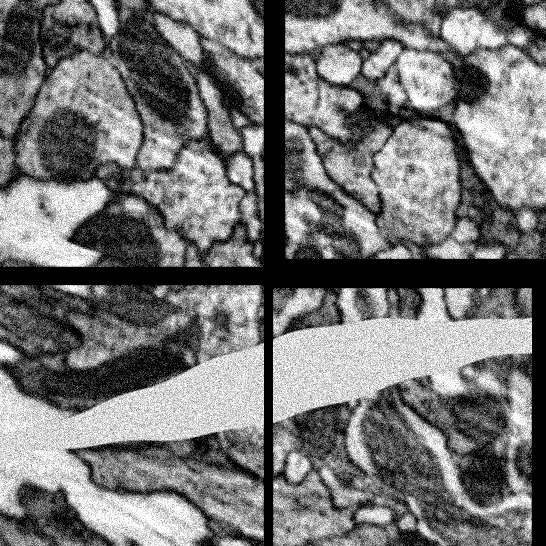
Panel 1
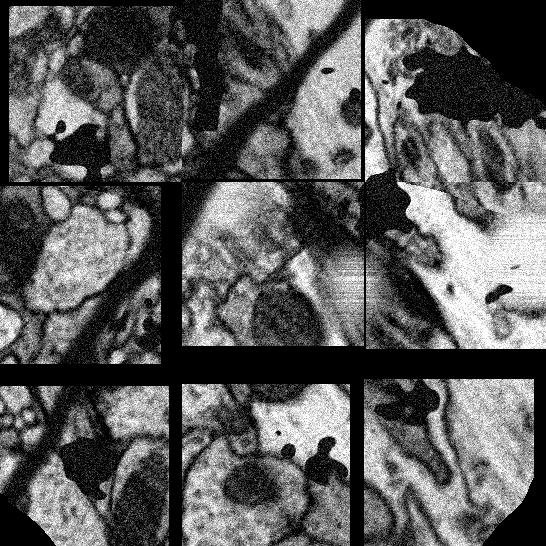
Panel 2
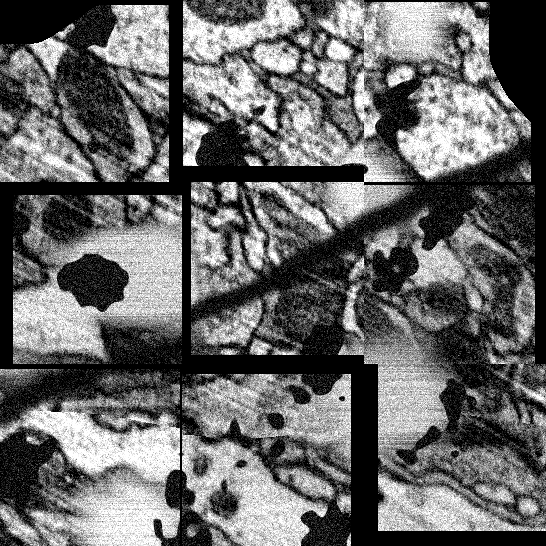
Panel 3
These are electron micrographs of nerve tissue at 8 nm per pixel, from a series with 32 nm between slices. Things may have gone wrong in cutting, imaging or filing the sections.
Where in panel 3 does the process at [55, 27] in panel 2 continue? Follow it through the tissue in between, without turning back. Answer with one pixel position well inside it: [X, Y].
[512, 307]

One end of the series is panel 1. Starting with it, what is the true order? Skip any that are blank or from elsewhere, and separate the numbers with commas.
1, 3, 2

